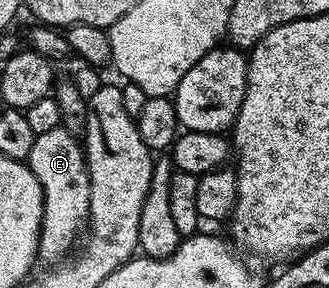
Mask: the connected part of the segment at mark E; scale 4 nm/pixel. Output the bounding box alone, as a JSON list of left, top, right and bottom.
[26,125,90,265]

